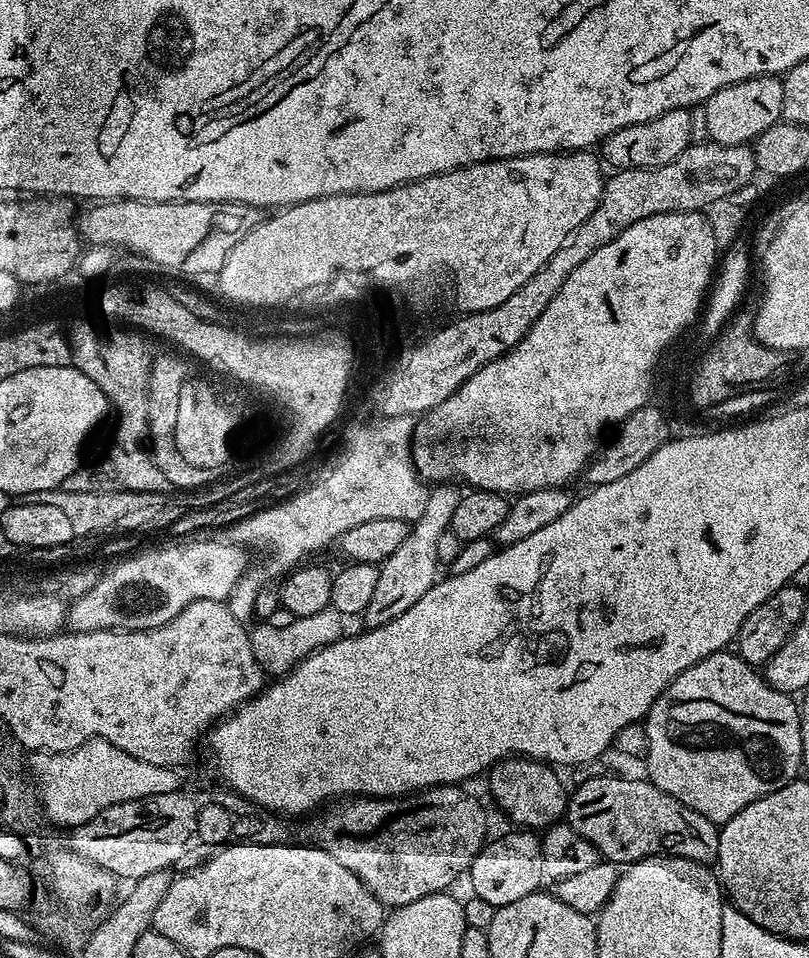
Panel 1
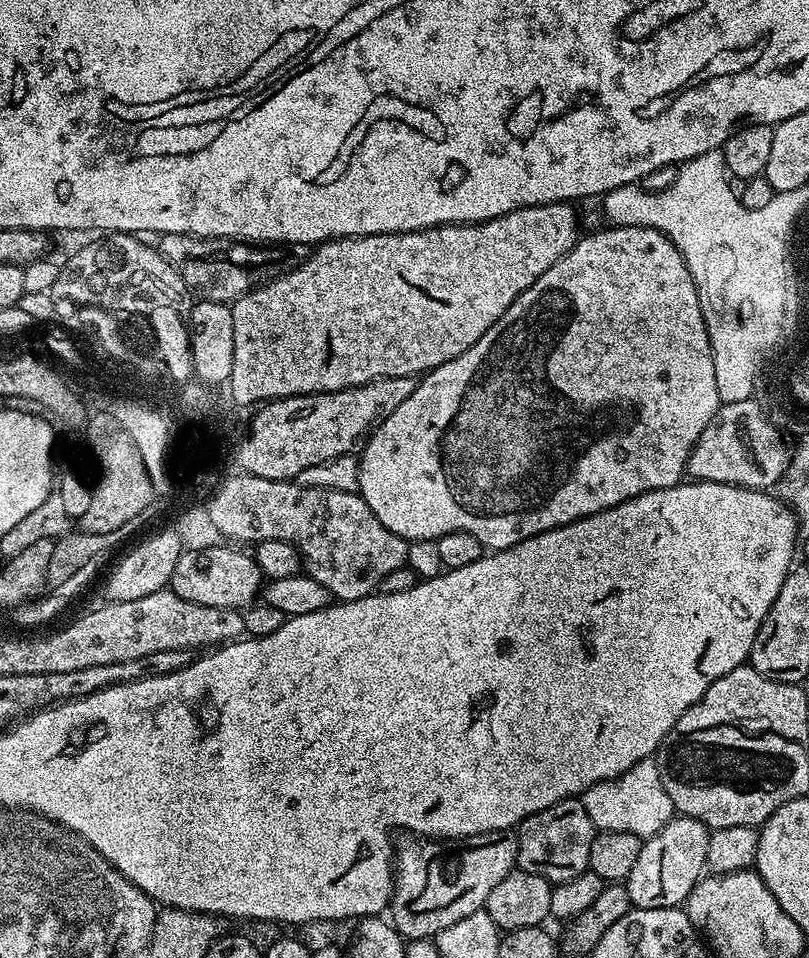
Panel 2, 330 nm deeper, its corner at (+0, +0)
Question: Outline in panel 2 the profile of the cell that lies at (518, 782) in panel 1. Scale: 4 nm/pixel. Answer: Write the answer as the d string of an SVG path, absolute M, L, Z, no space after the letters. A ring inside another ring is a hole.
M580 798L554 802L554 806L530 814L518 825L516 868L521 872L538 874L538 878L546 878L553 886L570 882L570 878L578 878L578 874L589 871L590 846L596 834L597 829Z

